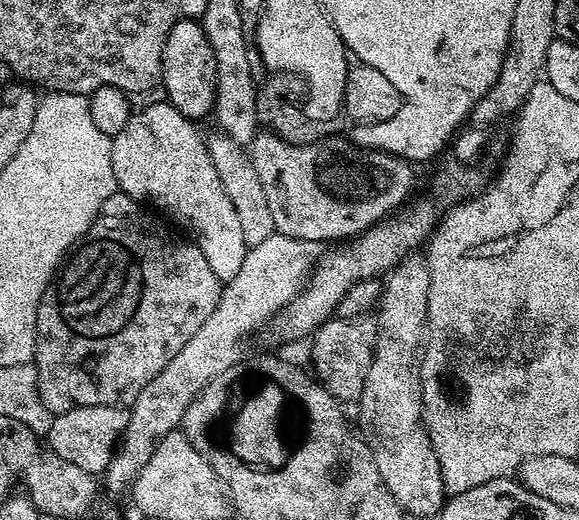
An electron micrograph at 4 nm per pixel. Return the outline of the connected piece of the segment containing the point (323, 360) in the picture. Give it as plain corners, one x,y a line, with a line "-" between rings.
368,315
346,318
333,316
317,327
311,341
313,365
311,368
314,370
316,380
337,401
341,403
355,402
362,391
366,371
370,371
370,363
374,355
374,347
376,346
375,320

